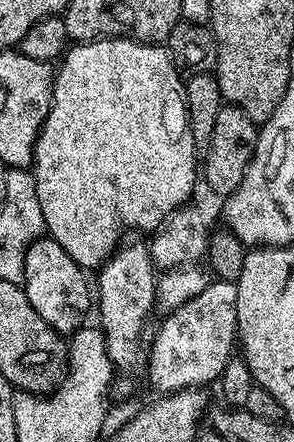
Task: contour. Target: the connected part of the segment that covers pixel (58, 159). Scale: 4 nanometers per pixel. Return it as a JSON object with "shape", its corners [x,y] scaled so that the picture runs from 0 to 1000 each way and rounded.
{"shape":[[[333,86],[323,95],[245,102],[214,124],[207,147],[214,152],[197,152],[187,172],[167,262],[146,274],[119,328],[112,391],[126,452],[139,452],[139,489],[153,489],[156,527],[167,536],[194,552],[207,552],[207,561],[221,561],[221,570],[235,570],[235,579],[248,579],[255,595],[282,604],[286,613],[323,615],[391,572],[398,563],[391,545],[405,538],[401,520],[415,502],[432,511],[463,511],[473,520],[524,525],[592,475],[609,473],[646,450],[636,446],[663,430],[663,394],[670,403],[670,367],[663,376],[670,351],[636,269],[636,229],[622,224],[629,186],[609,152],[551,102],[456,95],[446,86]]]}

